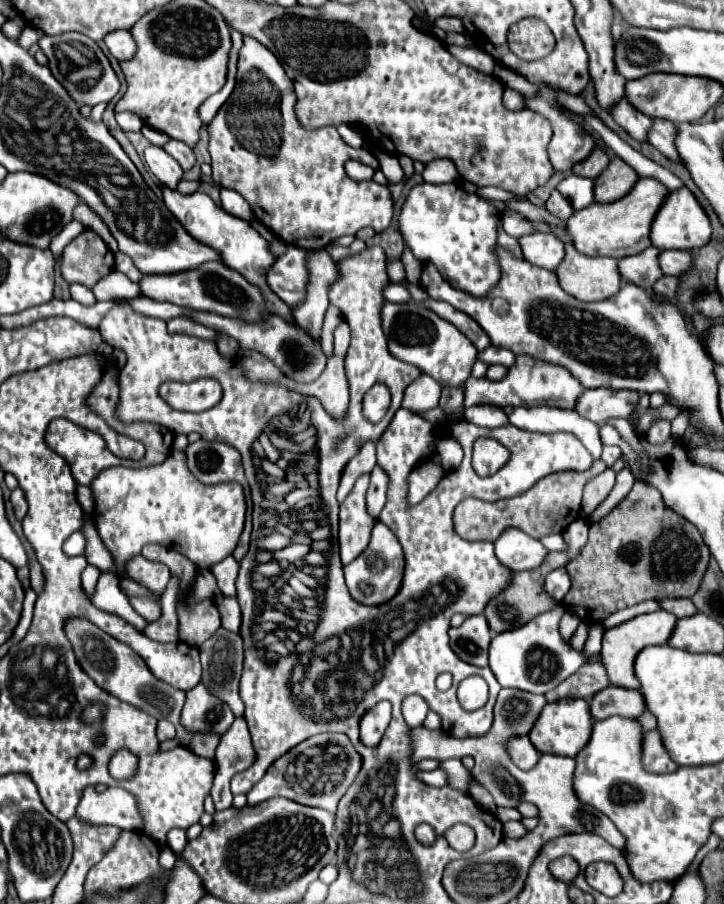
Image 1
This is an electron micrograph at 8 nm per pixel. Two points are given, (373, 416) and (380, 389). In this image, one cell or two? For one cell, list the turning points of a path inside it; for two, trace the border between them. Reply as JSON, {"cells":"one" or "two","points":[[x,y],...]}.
{"cells":"one","points":[[376,406]]}

